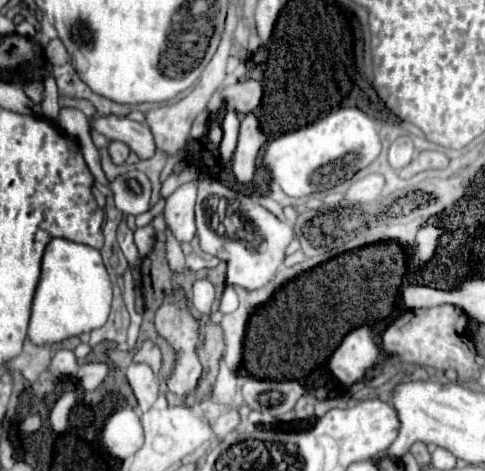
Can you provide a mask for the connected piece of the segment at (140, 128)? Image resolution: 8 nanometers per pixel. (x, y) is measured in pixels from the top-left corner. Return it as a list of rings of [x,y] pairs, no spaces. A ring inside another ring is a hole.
[[[94,117],[90,119],[90,127],[106,135],[110,141],[126,141],[126,145],[130,145],[130,149],[138,153],[140,159],[148,159],[156,151],[150,127],[144,123],[136,123],[128,117]]]

